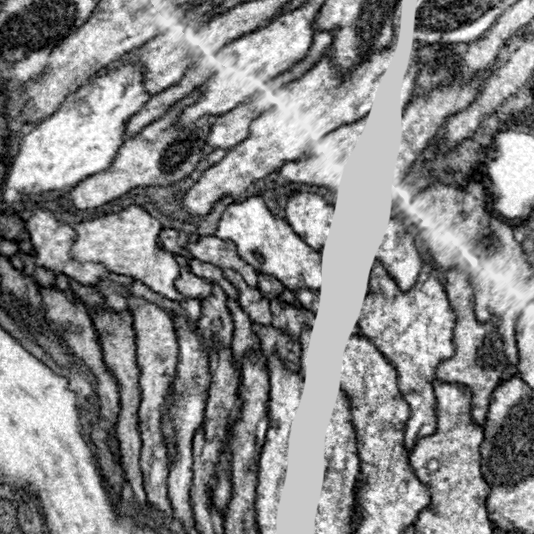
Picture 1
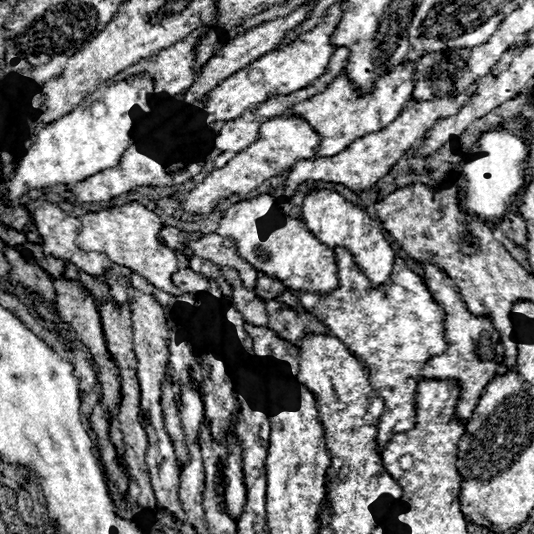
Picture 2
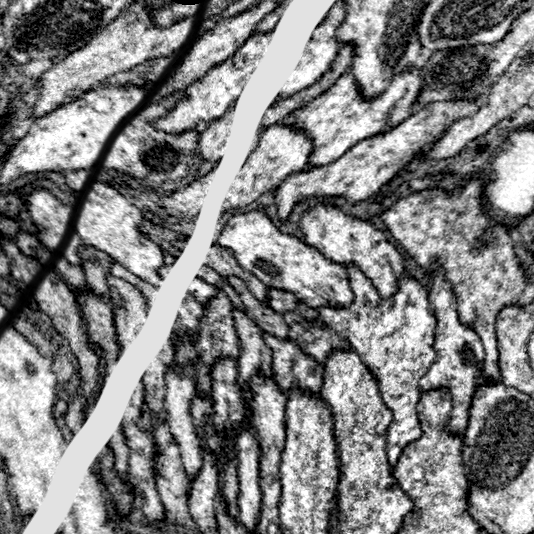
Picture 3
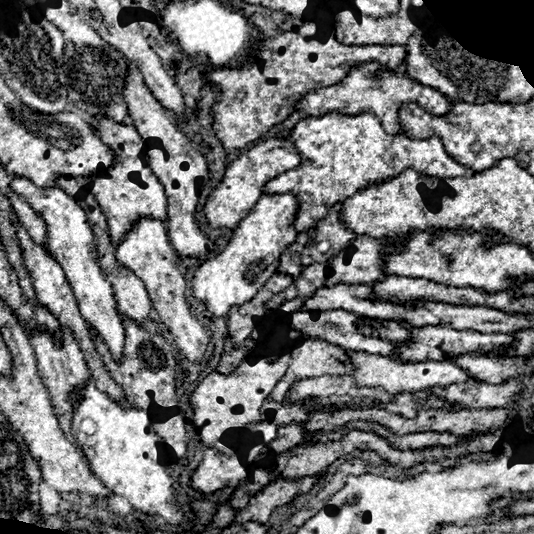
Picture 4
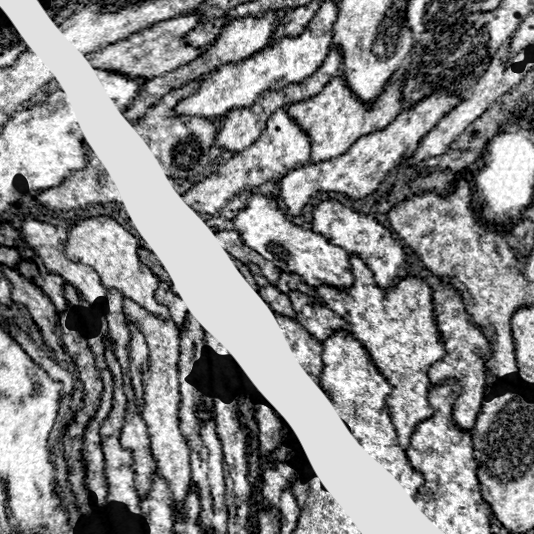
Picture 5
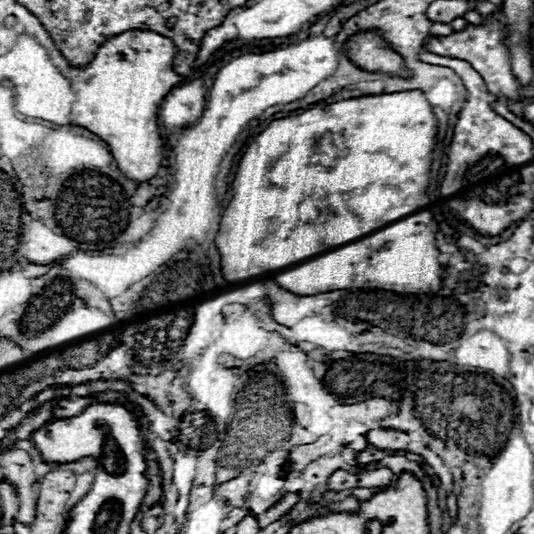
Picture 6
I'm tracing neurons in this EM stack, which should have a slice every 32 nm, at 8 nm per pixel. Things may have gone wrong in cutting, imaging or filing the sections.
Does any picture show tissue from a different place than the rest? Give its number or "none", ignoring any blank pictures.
6

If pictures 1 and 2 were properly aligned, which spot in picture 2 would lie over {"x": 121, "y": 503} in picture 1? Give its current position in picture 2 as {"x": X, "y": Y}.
{"x": 127, "y": 498}

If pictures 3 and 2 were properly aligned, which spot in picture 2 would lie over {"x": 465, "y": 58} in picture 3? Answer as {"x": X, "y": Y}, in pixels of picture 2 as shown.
{"x": 449, "y": 60}

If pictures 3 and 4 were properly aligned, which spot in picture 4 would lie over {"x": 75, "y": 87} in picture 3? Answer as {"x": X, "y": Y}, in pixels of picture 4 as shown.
{"x": 69, "y": 452}

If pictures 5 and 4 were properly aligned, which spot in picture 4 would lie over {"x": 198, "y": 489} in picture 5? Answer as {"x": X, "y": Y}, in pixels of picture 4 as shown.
{"x": 468, "y": 358}

